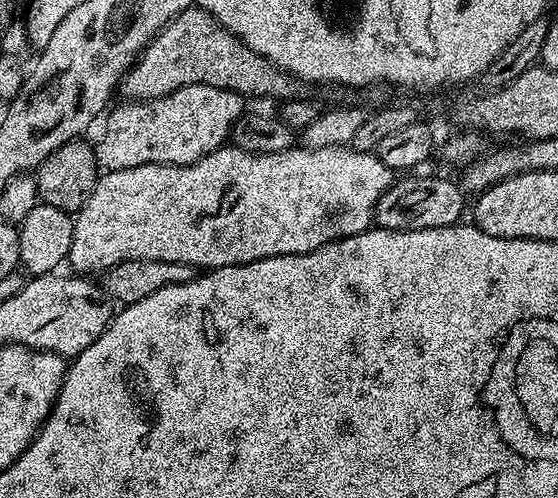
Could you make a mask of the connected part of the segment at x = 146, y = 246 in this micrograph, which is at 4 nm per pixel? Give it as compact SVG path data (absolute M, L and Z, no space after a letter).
M336 145L335 147L323 147L322 149L307 149L304 147L294 147L287 151L279 151L278 153L248 153L242 149L236 147L222 147L211 151L203 159L199 159L193 165L140 165L139 167L131 167L130 169L114 169L112 171L105 171L98 176L95 183L95 191L91 191L91 199L87 199L87 203L83 206L79 212L73 217L73 238L71 239L71 251L67 258L67 265L70 265L70 270L76 271L81 275L93 275L89 273L97 273L97 275L104 274L106 269L115 267L119 263L123 263L127 259L139 259L140 261L146 261L147 259L159 259L160 261L166 261L167 263L187 263L188 265L196 265L202 270L208 271L210 269L222 269L224 265L246 265L247 263L255 263L259 259L267 259L268 257L274 257L275 255L295 255L296 253L310 253L315 251L319 247L323 247L327 243L332 241L339 241L343 237L350 237L356 233L364 233L366 229L370 228L374 224L375 218L373 215L373 209L377 206L377 201L383 195L383 191L387 191L390 185L395 180L394 170L381 162L380 157L376 152L361 153L357 149L352 147L342 147Z

